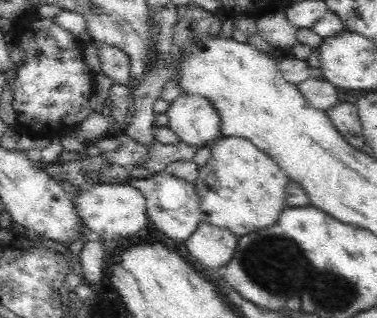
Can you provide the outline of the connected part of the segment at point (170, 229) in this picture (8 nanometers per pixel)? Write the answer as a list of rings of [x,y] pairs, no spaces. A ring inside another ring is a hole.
[[[129,172],[127,179],[120,185],[131,185],[137,188],[146,199],[146,210],[150,224],[162,232],[163,236],[173,239],[179,244],[187,242],[202,222],[199,196],[194,184],[186,182],[168,173],[160,173],[151,177],[141,178]]]

